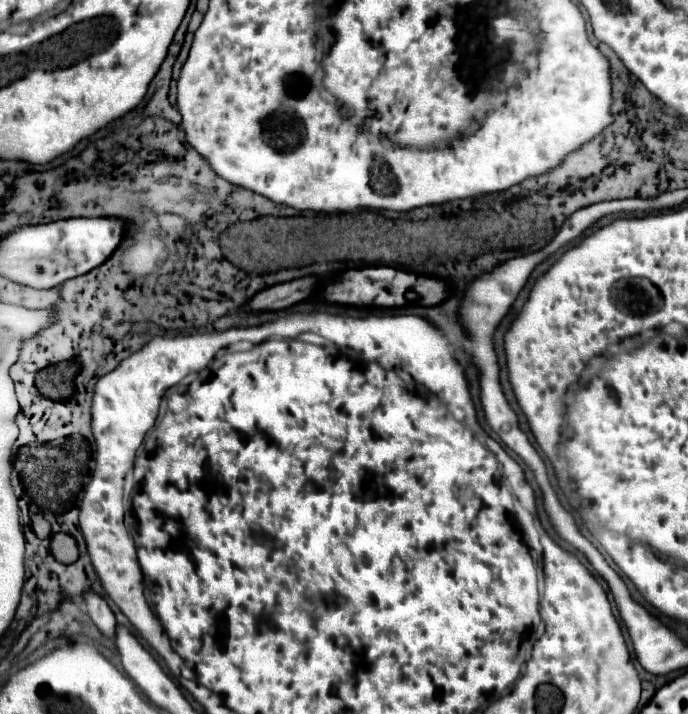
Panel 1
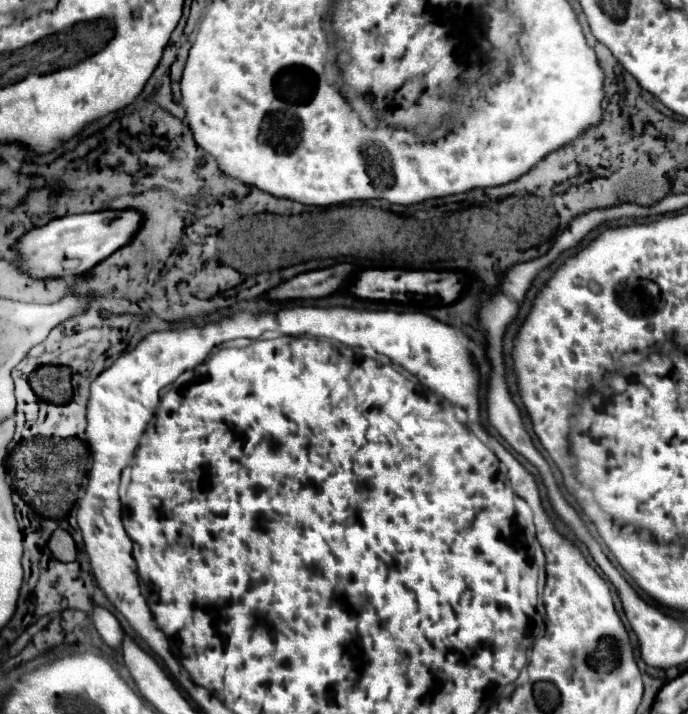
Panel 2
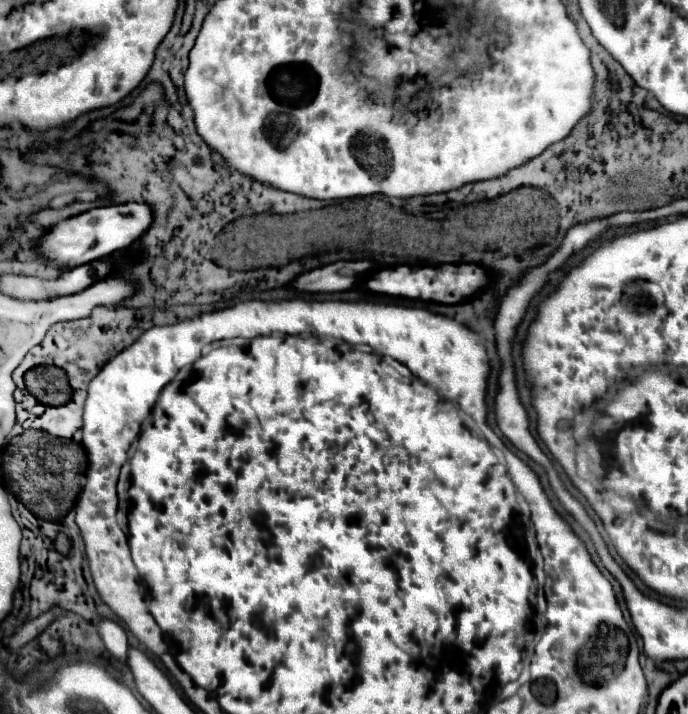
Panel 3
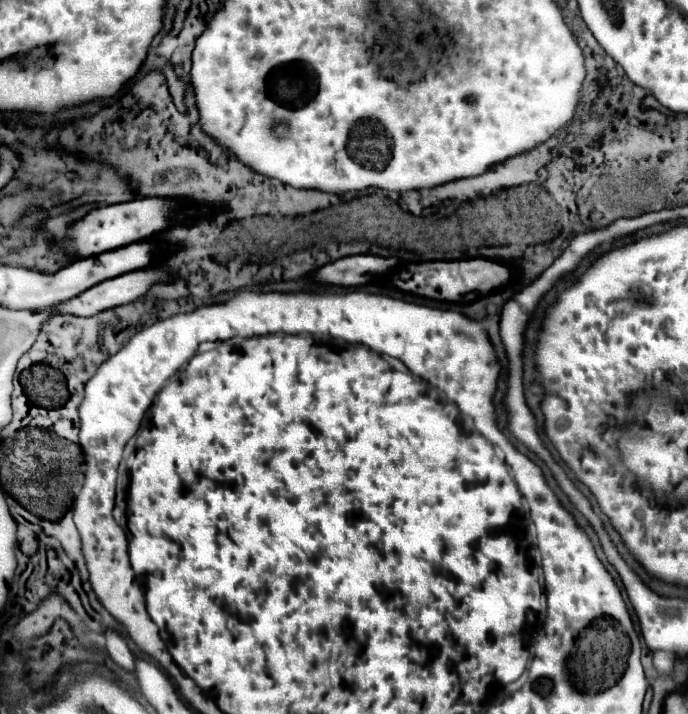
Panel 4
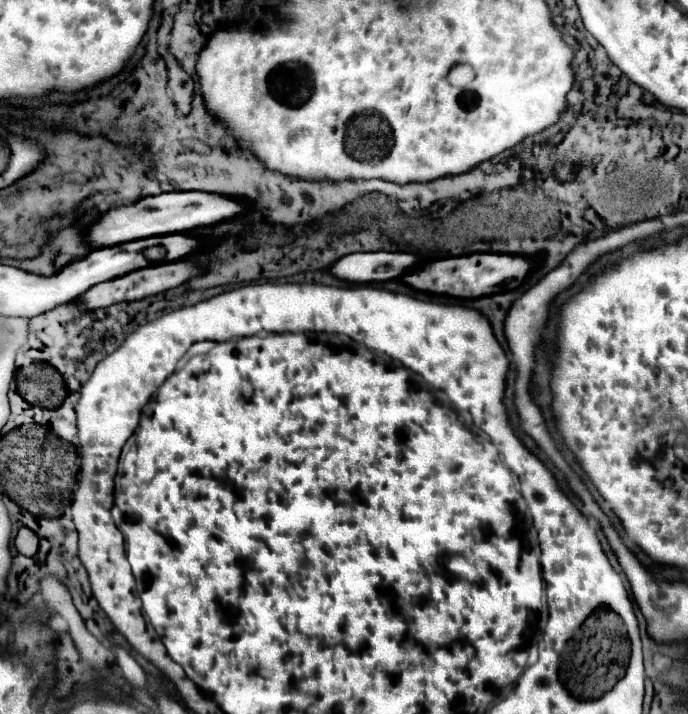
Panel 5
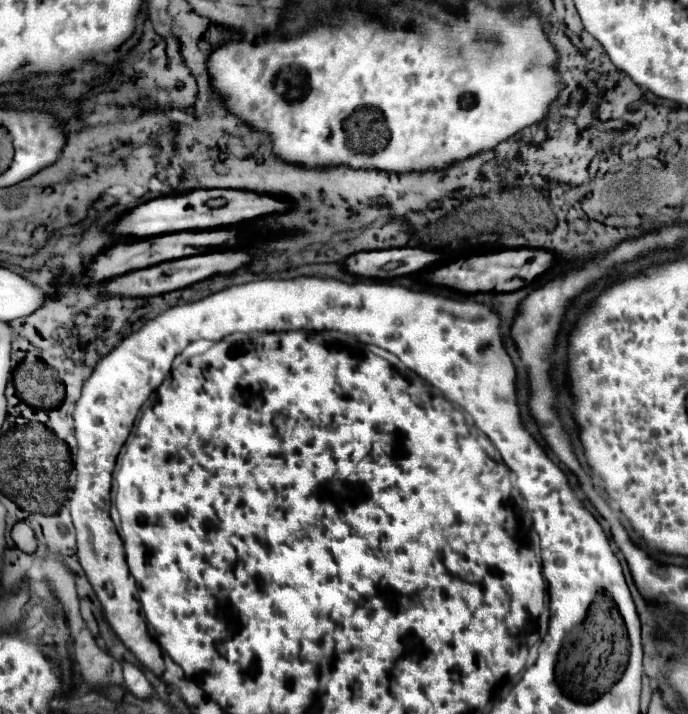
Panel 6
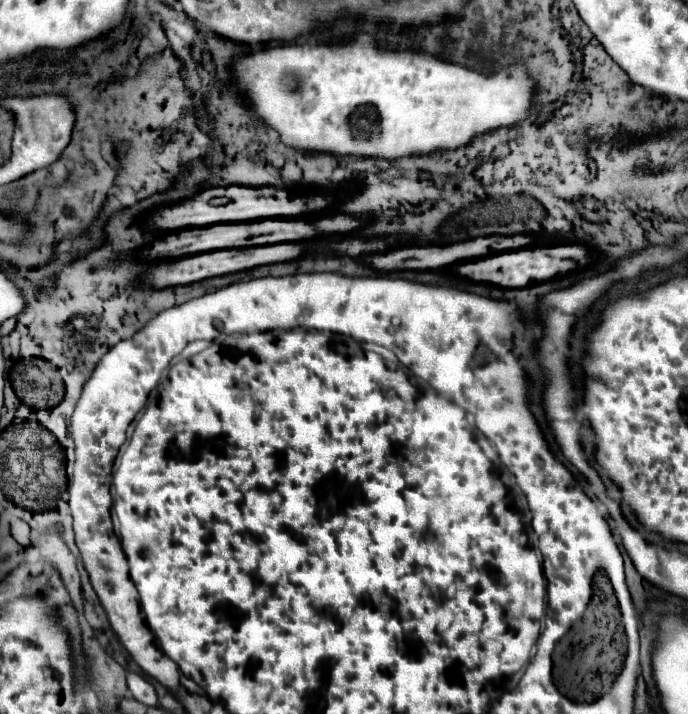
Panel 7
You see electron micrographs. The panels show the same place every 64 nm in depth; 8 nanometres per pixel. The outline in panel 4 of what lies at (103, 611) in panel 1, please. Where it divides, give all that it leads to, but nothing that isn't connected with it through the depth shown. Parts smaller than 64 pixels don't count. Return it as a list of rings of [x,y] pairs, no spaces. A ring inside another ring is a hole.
[[[106,632],[106,650],[108,650],[108,654],[112,656],[112,660],[114,660],[118,666],[122,666],[124,670],[128,670],[128,672],[132,672],[132,674],[136,672],[136,660],[134,660],[134,656],[130,654],[126,642],[124,642],[118,634]]]

